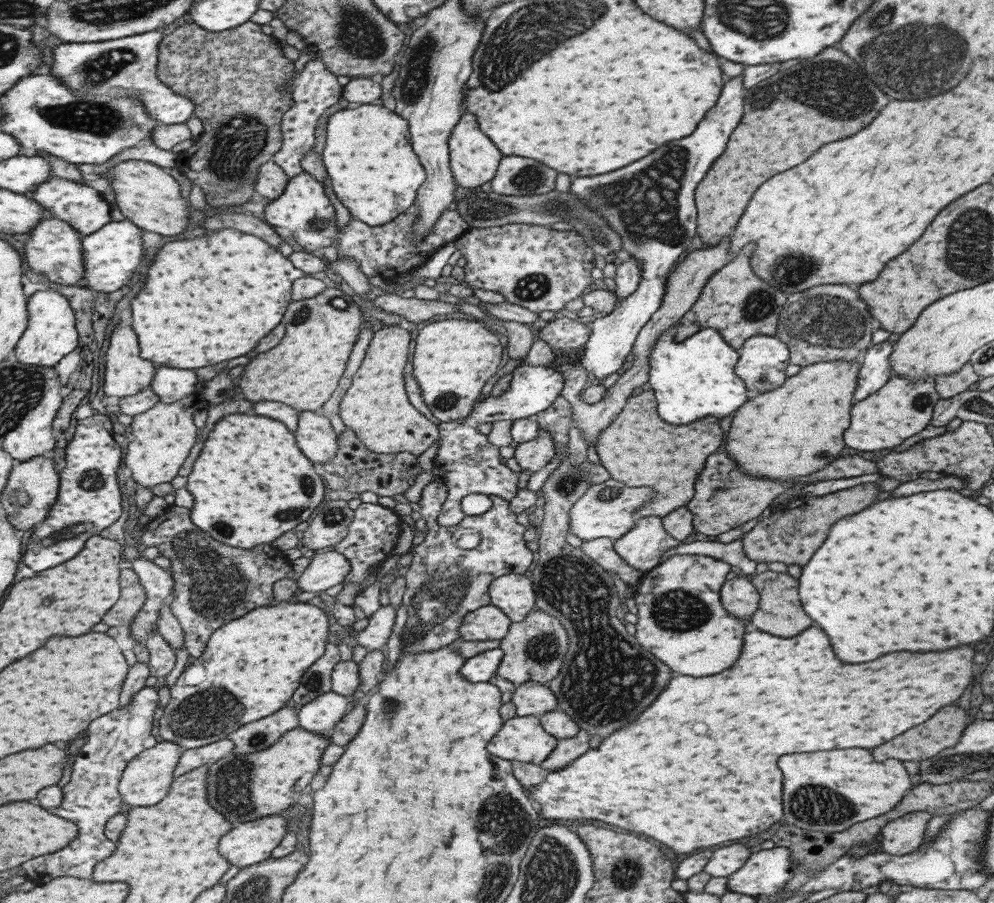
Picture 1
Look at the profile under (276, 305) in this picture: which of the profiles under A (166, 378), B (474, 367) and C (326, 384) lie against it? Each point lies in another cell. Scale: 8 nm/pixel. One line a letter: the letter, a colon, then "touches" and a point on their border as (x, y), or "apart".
A: touches (176, 366)
B: apart
C: touches (287, 311)

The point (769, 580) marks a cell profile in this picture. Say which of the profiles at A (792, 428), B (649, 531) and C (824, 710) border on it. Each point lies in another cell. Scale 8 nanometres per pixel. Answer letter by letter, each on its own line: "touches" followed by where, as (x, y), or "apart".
A: apart
B: apart
C: touches (782, 636)

